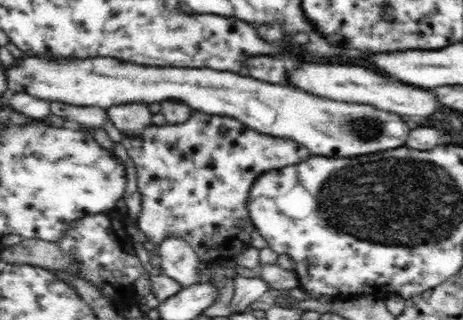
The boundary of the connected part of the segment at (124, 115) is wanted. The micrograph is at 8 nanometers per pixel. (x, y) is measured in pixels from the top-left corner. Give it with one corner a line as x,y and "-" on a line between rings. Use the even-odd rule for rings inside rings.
128,103
120,107
110,107
108,117
114,122
123,135
142,135
144,129
152,126
152,114
148,110
148,105
144,103
-
136,133
136,135
134,135

